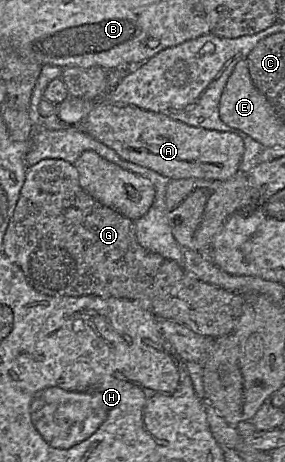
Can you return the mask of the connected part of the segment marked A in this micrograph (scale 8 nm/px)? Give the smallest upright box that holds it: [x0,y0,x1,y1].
[81,98,244,180]

